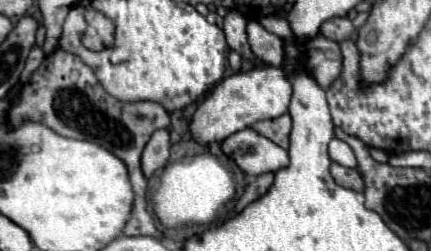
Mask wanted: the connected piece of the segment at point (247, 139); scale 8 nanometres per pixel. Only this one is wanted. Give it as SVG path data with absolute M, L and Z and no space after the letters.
M253 128L231 134L223 142L223 152L231 156L247 176L277 172L289 164L287 150L257 134Z

